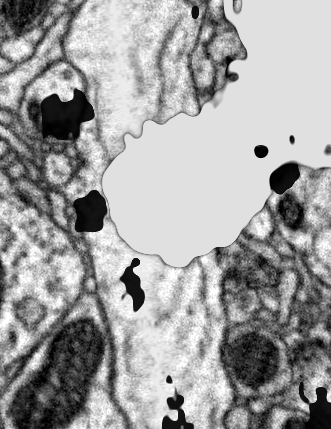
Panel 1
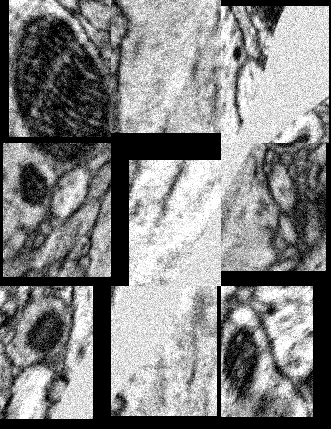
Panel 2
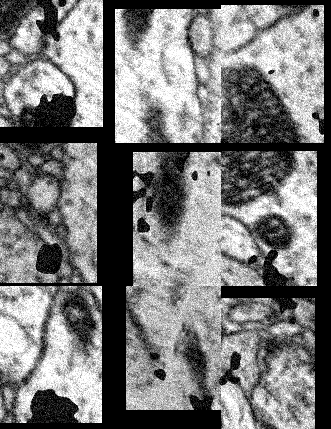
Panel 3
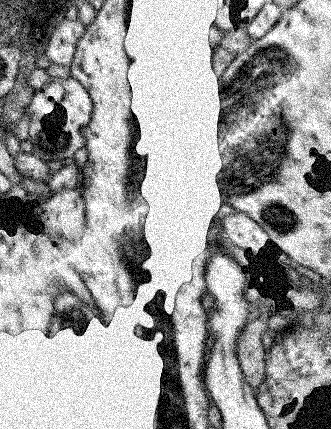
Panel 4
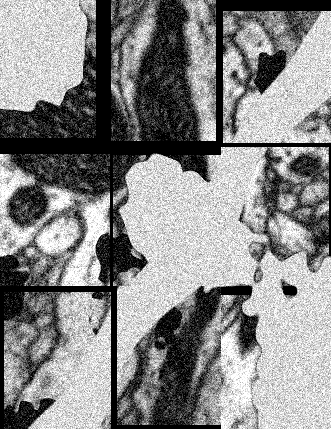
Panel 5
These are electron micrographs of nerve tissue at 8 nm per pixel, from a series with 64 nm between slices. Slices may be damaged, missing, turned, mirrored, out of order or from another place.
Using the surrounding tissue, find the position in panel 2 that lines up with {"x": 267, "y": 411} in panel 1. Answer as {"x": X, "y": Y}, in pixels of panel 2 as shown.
{"x": 21, "y": 385}

